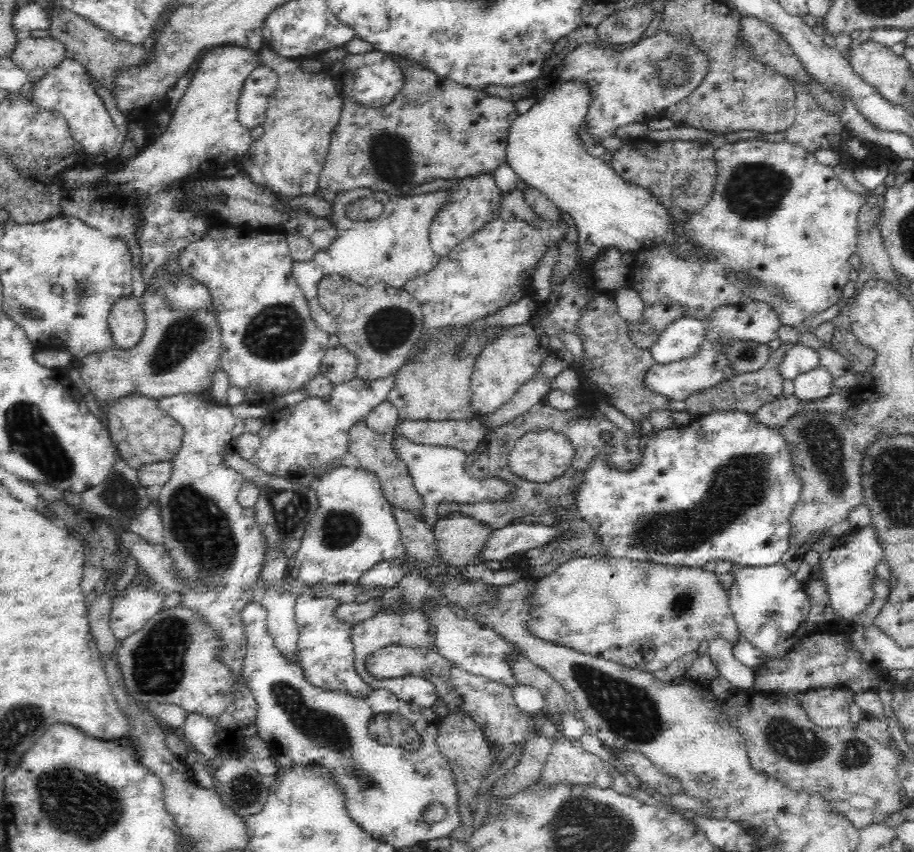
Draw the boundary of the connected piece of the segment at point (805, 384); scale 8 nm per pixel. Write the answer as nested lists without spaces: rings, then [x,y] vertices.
[[[819,364],[814,370],[799,374],[794,380],[794,396],[799,402],[826,398],[830,394],[839,392],[834,385],[834,377],[828,369]]]

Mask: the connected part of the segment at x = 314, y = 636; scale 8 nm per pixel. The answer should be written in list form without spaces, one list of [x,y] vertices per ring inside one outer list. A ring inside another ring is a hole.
[[[304,591],[295,598],[295,622],[299,627],[297,662],[303,668],[305,680],[310,685],[329,692],[346,692],[354,699],[364,699],[374,691],[360,679],[356,669],[354,669],[354,663],[352,663],[354,662],[354,651],[352,651],[352,641],[350,640],[352,626],[334,617],[334,608],[338,606],[338,600],[334,599],[334,596],[316,596],[314,591]]]

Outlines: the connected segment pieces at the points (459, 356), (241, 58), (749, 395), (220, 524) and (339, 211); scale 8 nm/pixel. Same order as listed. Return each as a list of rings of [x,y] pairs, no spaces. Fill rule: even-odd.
[[[488,327],[484,332],[468,336],[466,330],[458,330],[454,334],[444,334],[436,340],[425,351],[420,351],[420,356],[410,363],[406,363],[399,368],[395,376],[395,383],[387,396],[387,401],[391,402],[397,409],[400,418],[403,420],[470,420],[476,415],[471,405],[471,374],[474,368],[474,360],[487,344],[487,338],[498,336],[499,327]]]
[[[222,44],[204,52],[164,133],[154,137],[141,153],[126,161],[117,171],[110,172],[99,183],[82,184],[72,192],[68,190],[68,198],[78,206],[62,206],[64,215],[76,217],[108,238],[121,238],[129,246],[136,266],[140,260],[140,248],[134,240],[134,214],[143,211],[144,200],[148,200],[150,194],[166,189],[178,178],[214,173],[222,163],[246,154],[253,136],[239,121],[238,99],[247,76],[260,64],[257,51],[238,45]],[[132,192],[136,192],[136,208]]]
[[[782,343],[781,346],[770,353],[769,361],[761,369],[748,373],[735,374],[730,379],[724,380],[721,384],[716,384],[713,388],[708,388],[704,392],[692,392],[686,396],[686,411],[691,416],[700,416],[706,414],[706,408],[715,410],[739,410],[740,412],[749,412],[755,414],[760,406],[766,402],[776,400],[782,393],[782,383],[784,378],[779,374],[779,366],[786,352],[789,352],[792,344]]]
[[[178,393],[172,396],[167,396],[167,397],[161,397],[158,398],[158,400],[156,400],[156,402],[158,403],[158,409],[162,409],[162,411],[164,411],[164,413],[166,413],[166,415],[172,417],[172,419],[178,421],[178,424],[180,424],[180,426],[182,427],[182,430],[184,431],[184,434],[182,436],[182,444],[180,444],[180,449],[178,450],[178,452],[176,452],[176,456],[174,456],[173,458],[173,470],[171,472],[172,476],[170,478],[170,481],[167,482],[166,485],[164,485],[161,489],[161,493],[159,494],[159,497],[156,500],[156,503],[159,506],[159,512],[160,512],[160,518],[162,519],[162,524],[163,524],[163,533],[164,533],[164,542],[163,545],[166,547],[166,550],[168,552],[168,554],[170,555],[170,558],[173,560],[173,566],[175,568],[177,568],[178,570],[178,575],[179,578],[181,578],[181,580],[183,580],[183,582],[186,582],[187,584],[195,584],[195,583],[205,583],[206,580],[209,580],[210,583],[213,583],[213,590],[212,591],[206,591],[205,588],[186,588],[186,590],[182,591],[182,601],[181,601],[181,606],[186,606],[187,608],[194,608],[195,612],[199,612],[199,614],[201,614],[201,616],[203,616],[203,620],[205,620],[206,623],[210,624],[210,627],[215,628],[215,630],[217,630],[218,632],[218,639],[222,640],[222,648],[218,648],[218,652],[217,652],[217,658],[219,658],[219,660],[221,660],[221,662],[223,662],[223,664],[225,664],[225,666],[227,666],[227,668],[229,668],[229,670],[231,670],[231,672],[233,672],[234,675],[238,675],[238,677],[240,677],[240,681],[238,681],[238,684],[236,684],[236,688],[235,688],[235,692],[233,695],[231,695],[231,697],[233,698],[233,702],[234,704],[230,705],[229,709],[224,710],[224,712],[222,712],[222,714],[220,714],[220,716],[215,716],[214,718],[210,718],[210,721],[213,722],[213,724],[215,724],[215,728],[218,728],[218,732],[222,732],[222,730],[226,730],[226,734],[228,734],[228,741],[226,743],[229,742],[229,736],[234,736],[234,732],[236,732],[236,728],[240,728],[240,742],[237,742],[237,746],[241,747],[242,746],[242,742],[243,739],[248,738],[249,736],[253,736],[256,735],[256,726],[255,726],[255,721],[257,718],[257,703],[255,702],[255,699],[253,698],[253,695],[250,693],[250,690],[246,687],[245,684],[245,679],[243,678],[243,676],[241,675],[241,670],[243,668],[243,660],[244,657],[246,656],[247,653],[247,640],[246,637],[244,636],[244,626],[241,623],[240,620],[240,612],[242,611],[242,608],[245,608],[245,605],[247,603],[250,603],[250,600],[253,600],[253,596],[252,596],[252,591],[250,591],[250,586],[252,586],[252,584],[254,584],[254,582],[256,582],[256,580],[258,580],[258,578],[260,577],[260,572],[263,566],[263,562],[264,562],[264,554],[266,554],[266,549],[264,549],[264,542],[265,542],[265,538],[262,537],[262,529],[259,528],[259,524],[256,522],[255,519],[255,512],[253,508],[244,508],[238,501],[237,501],[237,496],[239,495],[239,492],[241,491],[242,485],[245,484],[244,478],[241,476],[241,474],[237,471],[234,470],[232,468],[228,468],[225,463],[224,463],[224,457],[227,454],[232,454],[236,448],[237,442],[238,442],[238,437],[245,431],[245,424],[244,421],[241,418],[238,418],[233,412],[232,409],[226,405],[222,406],[222,405],[210,405],[206,402],[202,402],[202,400],[198,399],[198,395],[196,395],[195,393]]]
[[[352,188],[352,190],[335,194],[330,199],[330,204],[331,214],[329,219],[336,226],[336,229],[338,229],[338,238],[326,250],[320,249],[316,251],[314,260],[310,260],[310,262],[295,261],[294,279],[296,279],[298,286],[302,289],[303,295],[306,297],[307,306],[310,307],[312,318],[316,321],[316,324],[323,332],[333,335],[336,333],[338,325],[334,317],[331,317],[327,310],[322,308],[317,299],[318,282],[330,274],[337,273],[366,287],[371,287],[377,282],[384,281],[390,287],[402,289],[408,281],[430,274],[440,260],[440,257],[433,251],[430,245],[430,228],[432,228],[434,217],[438,216],[440,210],[448,204],[448,195],[438,190],[438,192],[430,191],[417,196],[406,195],[404,198],[398,198],[398,196],[388,196],[384,192],[374,192],[369,190],[369,188]],[[365,197],[372,197],[372,199],[376,199],[384,204],[385,210],[381,216],[378,216],[374,220],[362,222],[353,221],[344,216],[345,209],[350,202]]]

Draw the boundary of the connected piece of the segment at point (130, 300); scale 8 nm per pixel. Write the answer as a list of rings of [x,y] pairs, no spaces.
[[[134,295],[122,296],[114,302],[107,321],[114,337],[115,349],[126,351],[138,344],[145,332],[145,318],[139,298]]]

